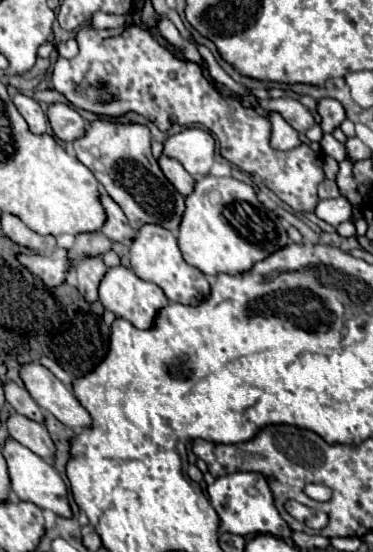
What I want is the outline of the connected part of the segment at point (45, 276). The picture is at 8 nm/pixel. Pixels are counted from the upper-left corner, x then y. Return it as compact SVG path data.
M56 248L50 254L18 254L18 262L50 288L62 284L70 268L64 248Z

